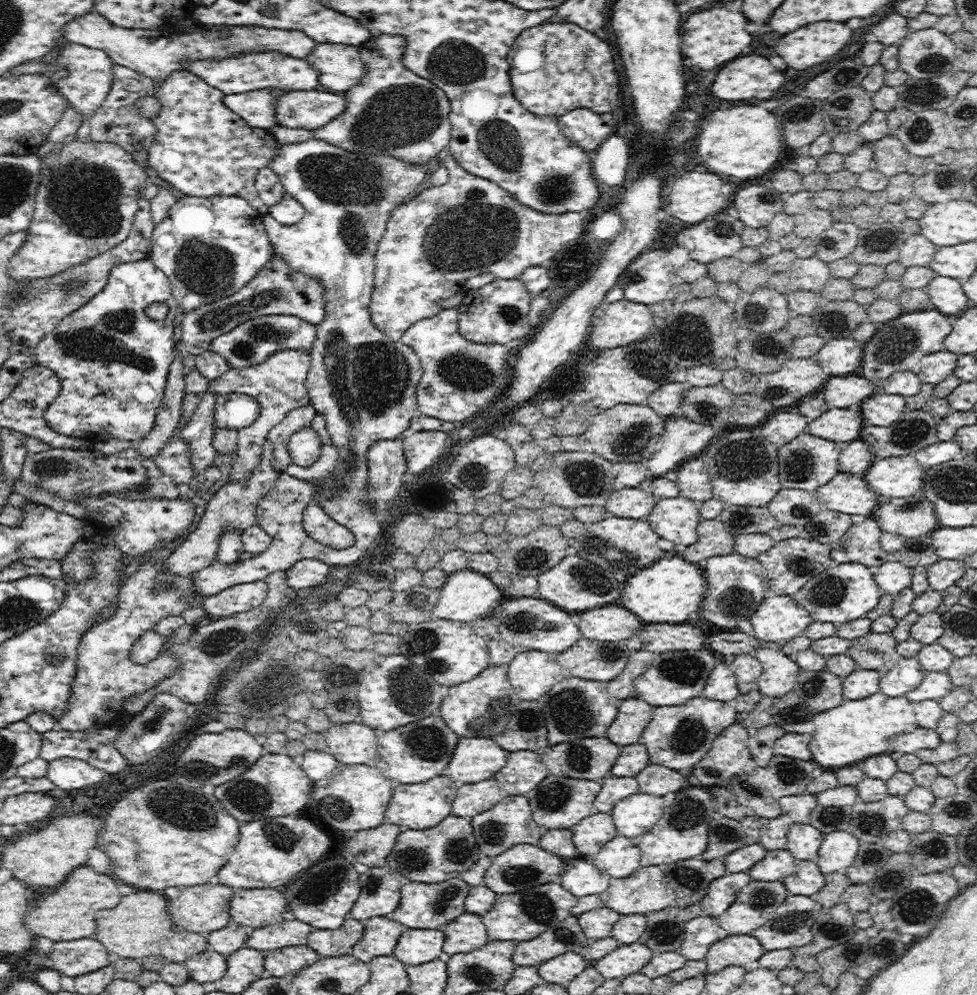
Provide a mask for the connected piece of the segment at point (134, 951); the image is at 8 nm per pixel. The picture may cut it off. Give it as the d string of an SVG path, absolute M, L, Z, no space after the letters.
M136 892L130 896L124 896L122 902L116 908L102 910L96 916L96 938L104 944L108 952L116 952L122 958L142 958L152 956L160 952L158 942L167 938L172 933L170 927L172 920L169 912L166 912L168 898L154 892Z

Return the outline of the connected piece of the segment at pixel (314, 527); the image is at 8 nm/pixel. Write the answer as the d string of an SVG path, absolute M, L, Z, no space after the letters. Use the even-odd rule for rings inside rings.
M316 499L306 505L302 524L305 532L316 542L334 549L345 549L354 544L353 532L326 514Z

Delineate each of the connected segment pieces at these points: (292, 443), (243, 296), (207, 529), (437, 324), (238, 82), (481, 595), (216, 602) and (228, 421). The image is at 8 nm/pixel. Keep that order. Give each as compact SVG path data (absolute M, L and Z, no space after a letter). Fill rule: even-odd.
M312 427L298 429L288 440L292 463L308 468L318 460L322 445L321 436Z
M274 254L251 282L242 286L232 296L226 296L212 304L202 304L192 312L182 313L178 320L178 341L184 344L185 350L190 354L199 355L210 348L211 342L217 336L230 332L250 318L264 315L294 315L306 322L320 324L326 314L322 284L312 276L292 271L280 255Z
M267 440L262 446L262 456L257 467L251 472L250 478L244 482L232 483L228 481L226 485L221 486L205 505L205 511L201 520L197 524L197 528L192 531L185 542L183 542L170 556L165 560L165 570L172 574L180 576L193 576L202 568L210 566L212 560L217 558L218 540L220 534L228 528L237 528L238 530L246 530L257 522L256 508L262 500L262 496L266 496L270 492L270 488L278 482L278 476L282 472L272 467L273 463L273 442Z
M457 307L442 309L438 314L414 323L405 330L400 343L414 349L421 362L423 374L416 388L416 400L417 410L423 415L436 418L442 422L466 420L482 409L493 408L499 403L503 390L509 388L503 384L494 385L494 381L498 382L503 379L500 376L500 370L507 366L505 363L508 360L508 354L510 354L510 346L494 343L478 344L466 340L458 331Z
M278 51L245 52L241 55L230 55L225 59L214 61L186 59L181 62L181 65L184 70L200 76L210 86L221 90L225 94L245 93L267 88L281 88L287 91L310 90L319 84L318 69L310 64L308 59L297 59Z
M473 569L449 573L446 582L438 592L438 602L430 612L430 619L447 619L462 623L489 617L493 609L506 598L487 574Z
M264 579L236 584L218 594L208 596L201 602L201 606L208 616L213 618L249 612L264 602L268 592L266 585Z
M244 393L217 395L214 434L222 429L240 430L251 426L258 419L260 409L259 402Z

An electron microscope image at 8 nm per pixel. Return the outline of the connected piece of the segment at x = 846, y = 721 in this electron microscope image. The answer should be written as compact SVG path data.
M880 691L860 700L844 699L836 708L814 716L815 730L809 744L812 762L824 770L830 770L855 765L874 754L884 754L890 738L914 732L919 727L914 708L915 704L905 696L894 698Z

